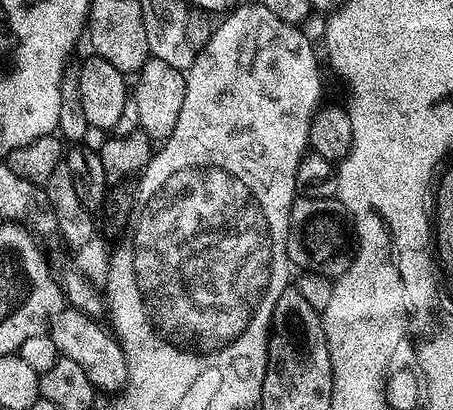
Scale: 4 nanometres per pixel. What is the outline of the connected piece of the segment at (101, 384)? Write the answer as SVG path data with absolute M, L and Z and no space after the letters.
M66 307L52 320L50 336L57 354L74 359L74 363L78 363L78 367L86 371L90 383L95 385L97 390L104 392L105 389L108 393L119 394L122 387L128 383L128 364L123 346L108 329L107 331L95 318L88 317L77 309Z

